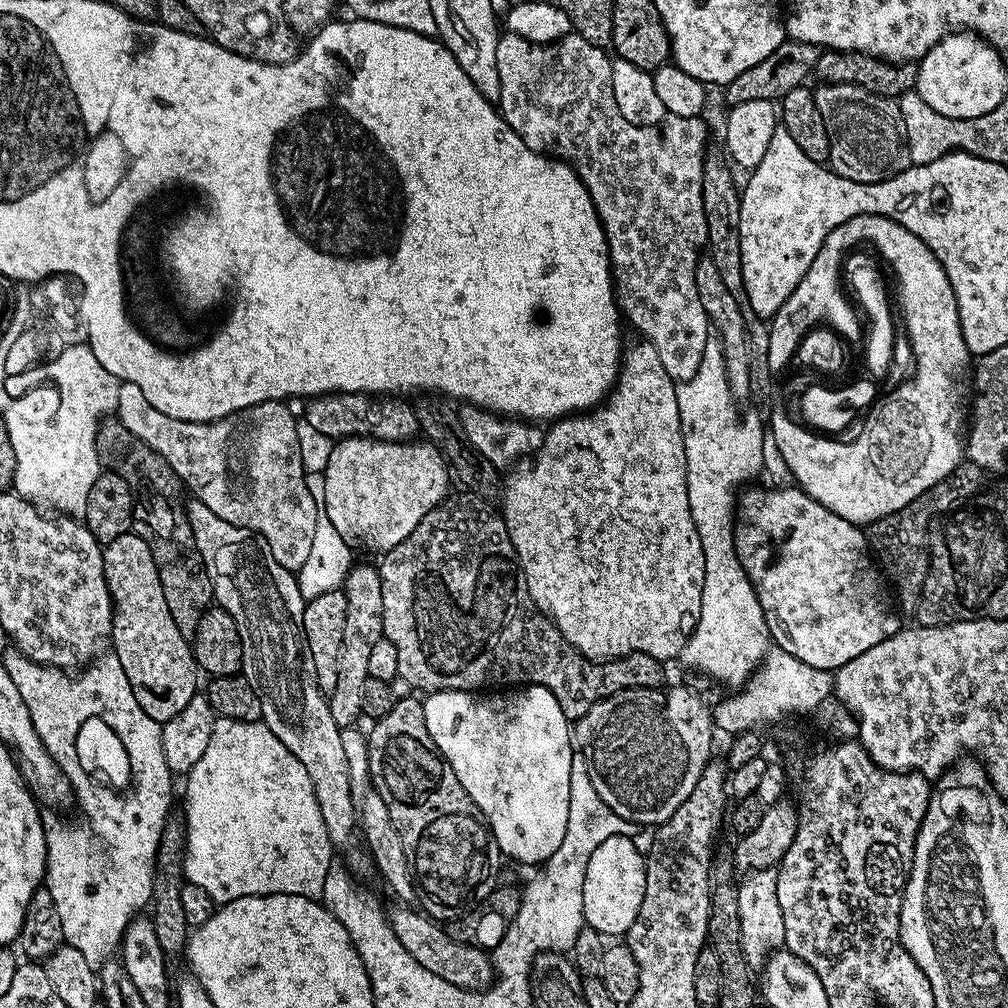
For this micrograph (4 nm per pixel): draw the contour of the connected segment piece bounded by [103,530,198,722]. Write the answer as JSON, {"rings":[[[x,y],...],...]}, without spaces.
{"rings":[[[129,530],[114,538],[114,542],[103,545],[103,549],[104,577],[112,599],[111,651],[116,653],[118,662],[122,662],[122,670],[126,670],[126,678],[134,690],[134,698],[138,698],[138,706],[142,706],[142,710],[155,720],[163,722],[174,718],[174,714],[179,714],[190,698],[198,695],[198,669],[189,637],[183,636],[178,626],[174,626],[174,618],[170,618],[170,606],[166,606],[166,598],[162,594],[158,566],[154,566],[154,554],[150,554],[147,542]]]}

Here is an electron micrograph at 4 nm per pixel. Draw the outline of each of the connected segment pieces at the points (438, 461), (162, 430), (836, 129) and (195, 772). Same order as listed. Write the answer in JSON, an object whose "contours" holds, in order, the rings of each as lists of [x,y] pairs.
{"contours":[[[[346,436],[343,440],[337,440],[330,450],[329,462],[322,473],[324,480],[324,500],[322,496],[322,512],[323,515],[330,518],[330,526],[334,526],[334,530],[338,530],[338,534],[342,534],[342,538],[354,550],[365,548],[368,552],[377,552],[383,554],[389,552],[394,546],[398,546],[398,542],[402,542],[410,534],[410,530],[414,530],[414,526],[418,526],[418,522],[422,522],[422,518],[426,518],[426,514],[430,514],[430,510],[434,506],[438,506],[449,495],[448,476],[450,480],[450,469],[444,459],[443,452],[432,442],[423,442],[424,444],[416,444],[417,442],[389,442],[386,440],[375,440],[373,436]]],[[[121,383],[114,416],[122,422],[126,430],[130,430],[130,434],[134,434],[134,438],[146,442],[150,450],[166,458],[166,462],[180,479],[181,485],[187,491],[189,488],[195,499],[210,506],[210,510],[214,510],[218,518],[234,526],[242,526],[260,533],[262,538],[266,538],[274,558],[278,558],[283,568],[299,570],[302,562],[306,562],[306,557],[310,555],[310,546],[314,543],[314,526],[322,512],[318,507],[317,497],[315,500],[308,489],[308,480],[299,454],[298,433],[295,429],[297,417],[292,416],[288,406],[287,403],[278,400],[258,402],[258,406],[250,406],[246,410],[235,412],[209,424],[184,422],[162,414],[162,410],[154,410],[154,406],[146,402],[138,386]]],[[[821,83],[819,87],[815,89],[816,101],[830,138],[828,164],[833,172],[842,178],[869,184],[910,167],[902,110],[895,99],[876,96],[853,84]]],[[[225,716],[214,722],[214,730],[210,734],[210,746],[206,746],[206,754],[198,758],[198,762],[186,774],[188,785],[184,788],[184,879],[194,886],[202,886],[206,894],[217,905],[229,904],[231,900],[247,896],[269,896],[270,894],[286,894],[287,896],[311,896],[320,898],[324,895],[326,874],[334,863],[332,839],[326,834],[326,822],[322,822],[322,810],[318,810],[318,798],[314,794],[314,786],[310,782],[310,774],[306,774],[306,766],[274,738],[274,734],[260,720],[246,722],[231,720]]]]}

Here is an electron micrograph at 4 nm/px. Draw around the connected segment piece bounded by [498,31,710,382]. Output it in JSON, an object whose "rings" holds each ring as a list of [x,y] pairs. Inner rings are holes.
{"rings":[[[505,31],[498,42],[498,82],[500,83],[500,99],[498,111],[504,117],[504,123],[513,130],[530,146],[530,150],[545,153],[555,159],[565,160],[576,169],[580,181],[586,186],[594,206],[598,210],[598,218],[604,227],[604,233],[608,239],[608,257],[612,263],[612,279],[618,293],[620,311],[634,327],[640,331],[639,335],[649,340],[658,350],[658,358],[666,374],[674,381],[689,380],[694,378],[699,363],[702,362],[702,350],[704,343],[710,338],[710,325],[706,310],[702,310],[702,298],[698,298],[698,282],[696,281],[696,264],[702,259],[702,249],[707,245],[707,222],[703,210],[703,158],[704,150],[710,139],[708,128],[703,124],[700,116],[682,118],[681,116],[665,115],[659,124],[654,126],[638,126],[634,122],[626,122],[622,118],[622,110],[618,110],[618,102],[614,102],[612,93],[612,60],[609,53],[601,45],[586,42],[586,38],[575,34],[561,37],[551,44],[535,44],[518,34]]]}

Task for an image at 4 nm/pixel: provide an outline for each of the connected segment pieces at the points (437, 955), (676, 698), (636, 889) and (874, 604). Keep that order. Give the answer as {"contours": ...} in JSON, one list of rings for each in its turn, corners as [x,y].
{"contours":[[[[412,906],[400,907],[404,908],[396,908],[387,913],[388,923],[392,925],[392,933],[396,935],[398,942],[402,942],[402,946],[406,946],[414,962],[426,966],[430,974],[438,974],[438,978],[446,978],[446,982],[459,988],[483,990],[493,983],[492,958],[485,949],[475,948],[472,944],[456,944],[437,921],[408,908]]],[[[624,688],[621,692],[616,692],[613,696],[607,696],[605,700],[599,700],[585,716],[581,716],[574,724],[574,744],[584,755],[584,761],[588,763],[588,777],[590,782],[594,782],[594,790],[598,790],[598,798],[614,810],[622,818],[632,821],[637,826],[659,826],[668,821],[670,810],[677,808],[686,798],[690,798],[690,790],[698,782],[702,770],[708,765],[712,748],[712,732],[714,733],[714,712],[711,707],[707,708],[694,693],[688,688],[672,688],[668,693],[660,688]]],[[[630,836],[606,838],[590,854],[586,882],[582,882],[584,922],[605,938],[623,937],[634,926],[646,890],[646,856],[635,849]]],[[[798,486],[751,488],[738,496],[736,553],[758,594],[775,647],[794,654],[806,666],[835,670],[900,631],[901,621],[888,614],[888,604],[880,596],[882,576],[870,559],[865,533],[857,525],[838,518],[838,514],[826,510],[822,502],[814,502]]]]}

